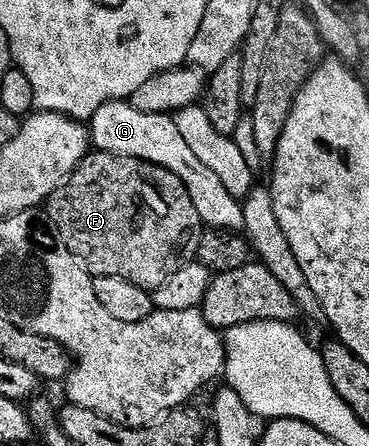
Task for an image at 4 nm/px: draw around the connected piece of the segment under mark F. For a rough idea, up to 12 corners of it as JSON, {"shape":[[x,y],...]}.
{"shape":[[89,152],[46,202],[93,278],[149,291],[206,228],[178,176]]}

